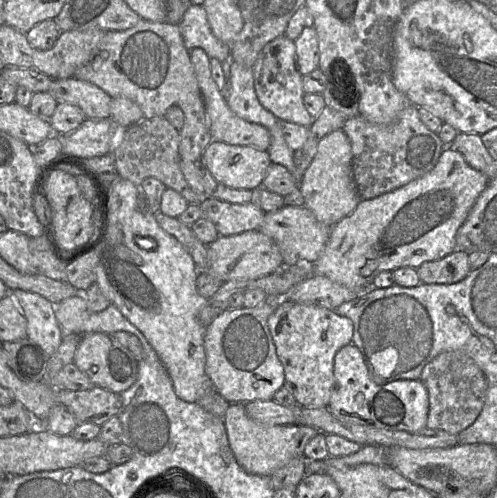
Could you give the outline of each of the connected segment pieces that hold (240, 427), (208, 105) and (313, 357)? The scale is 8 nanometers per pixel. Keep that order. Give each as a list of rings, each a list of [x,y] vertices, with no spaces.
[[[231,403],[223,419],[231,451],[238,464],[247,473],[271,476],[275,470],[283,467],[290,460],[304,456],[307,442],[319,433],[317,429],[310,426],[267,426],[256,423],[246,414],[244,404]]]
[[[201,48],[190,51],[190,59],[194,67],[200,92],[204,101],[208,127],[213,140],[222,141],[231,145],[251,146],[267,151],[271,137],[267,128],[260,124],[248,122],[238,117],[228,106],[222,92],[218,89],[211,75],[210,58]]]
[[[285,300],[269,316],[267,323],[276,347],[276,354],[284,368],[284,385],[292,393],[296,404],[309,408],[327,407],[334,385],[334,357],[340,348],[352,342],[352,321],[347,317],[339,316],[334,310]]]

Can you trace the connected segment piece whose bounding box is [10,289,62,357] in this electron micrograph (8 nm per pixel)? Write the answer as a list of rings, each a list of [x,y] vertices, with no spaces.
[[[16,289],[10,291],[27,321],[27,337],[51,357],[62,342],[55,306],[43,296]]]

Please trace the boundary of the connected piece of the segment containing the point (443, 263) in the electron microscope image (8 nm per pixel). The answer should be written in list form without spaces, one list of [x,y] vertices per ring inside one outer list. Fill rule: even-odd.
[[[454,250],[447,256],[422,263],[417,268],[424,284],[453,284],[463,280],[471,271],[468,254]]]

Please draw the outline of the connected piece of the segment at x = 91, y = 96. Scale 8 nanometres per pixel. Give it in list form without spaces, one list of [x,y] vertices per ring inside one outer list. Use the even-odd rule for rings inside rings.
[[[73,77],[54,79],[48,93],[58,103],[78,106],[88,119],[110,118],[112,98],[95,84]]]

